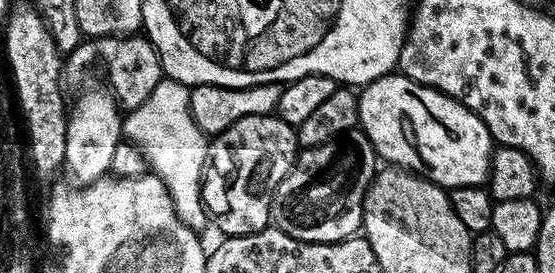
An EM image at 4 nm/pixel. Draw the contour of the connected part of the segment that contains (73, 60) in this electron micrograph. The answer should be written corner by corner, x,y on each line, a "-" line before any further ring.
143,34
84,39
72,52
66,53
63,76
71,80
81,79
83,71
94,62
95,56
107,71
108,82
106,83
109,85
111,95
124,109
130,110
141,106
141,102
145,102
145,98
153,94
159,81
164,79
157,50

